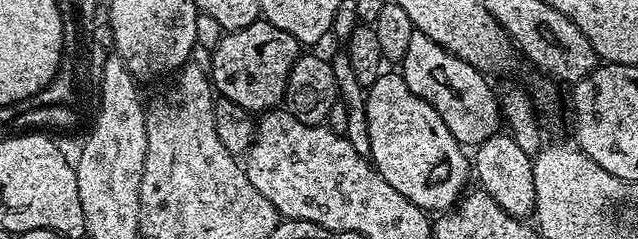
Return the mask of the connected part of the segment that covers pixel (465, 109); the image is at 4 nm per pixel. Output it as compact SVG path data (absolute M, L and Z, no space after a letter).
M415 31L408 44L408 53L404 53L400 60L400 73L408 89L412 89L416 97L428 101L428 105L440 113L444 125L448 125L452 137L456 137L458 143L477 145L488 137L499 134L499 96L496 93L494 95L492 88L486 87L487 76L463 59L449 55L424 33Z

